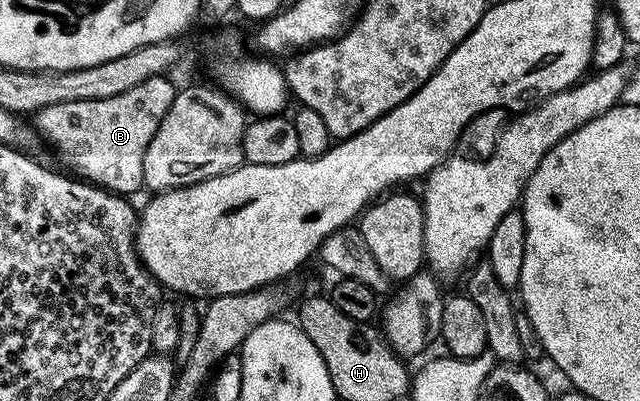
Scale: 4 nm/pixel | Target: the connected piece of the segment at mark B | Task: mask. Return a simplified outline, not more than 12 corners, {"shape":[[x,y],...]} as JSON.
{"shape":[[151,77],[62,101],[34,128],[84,182],[144,188],[143,156],[177,89]]}

